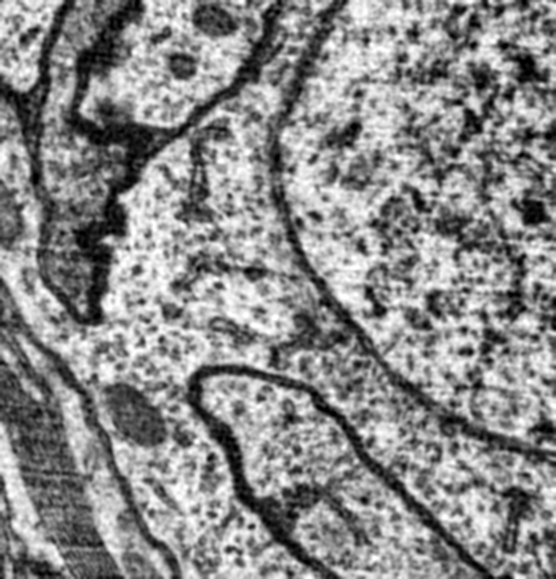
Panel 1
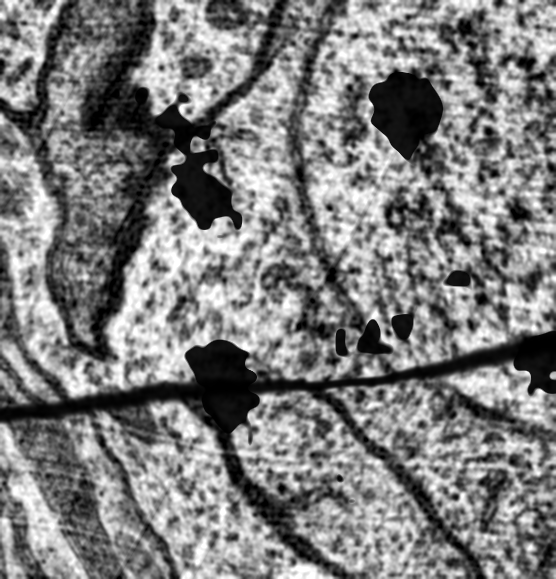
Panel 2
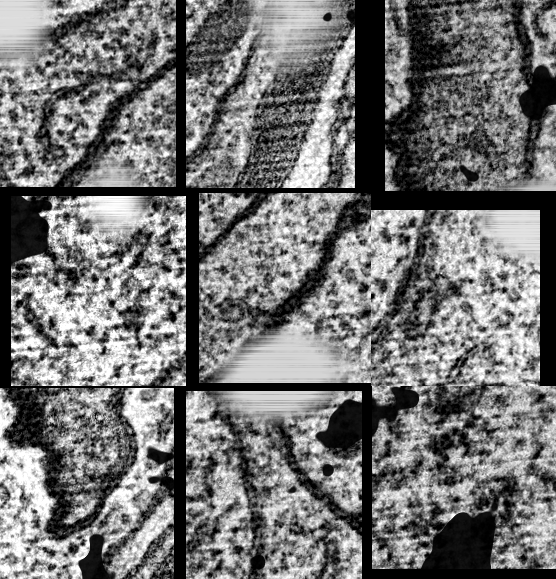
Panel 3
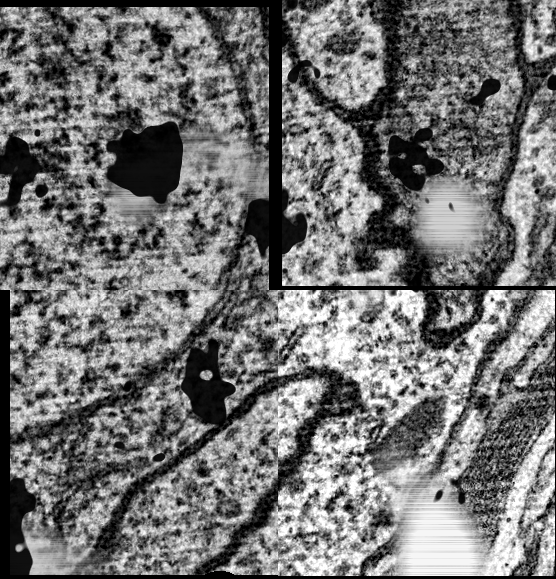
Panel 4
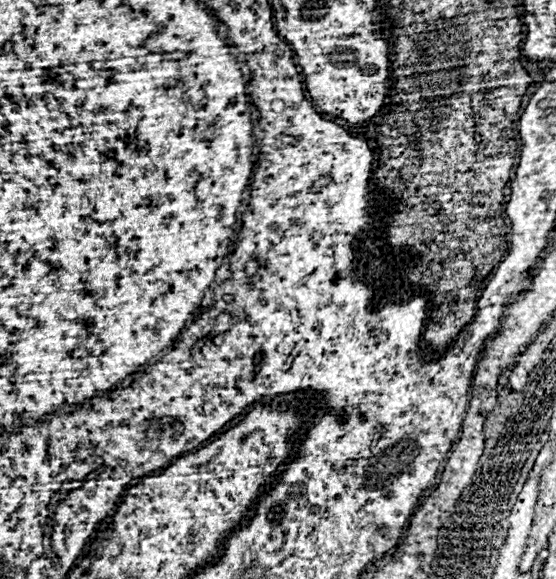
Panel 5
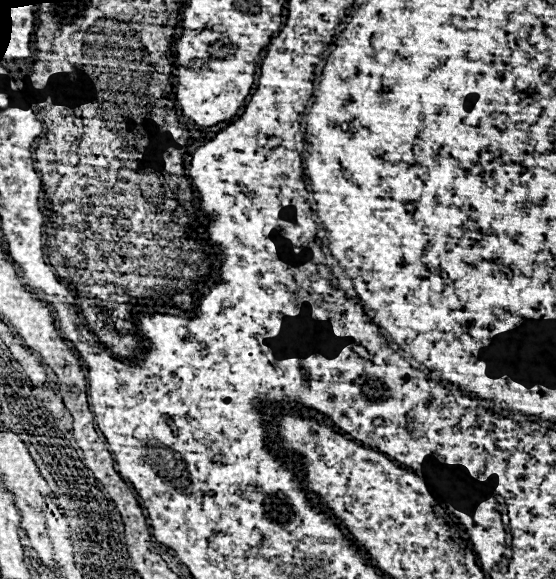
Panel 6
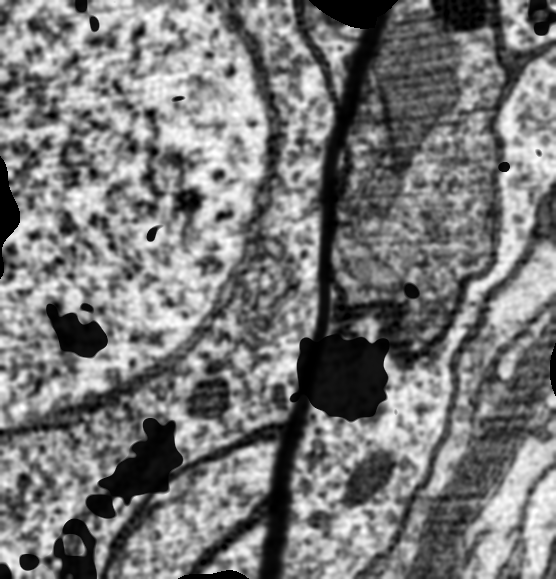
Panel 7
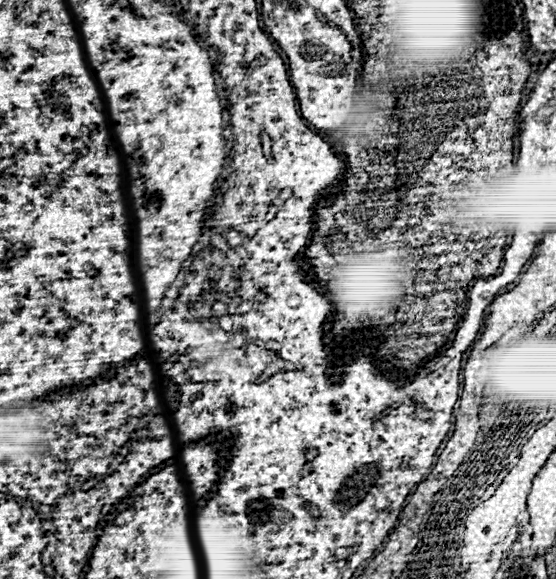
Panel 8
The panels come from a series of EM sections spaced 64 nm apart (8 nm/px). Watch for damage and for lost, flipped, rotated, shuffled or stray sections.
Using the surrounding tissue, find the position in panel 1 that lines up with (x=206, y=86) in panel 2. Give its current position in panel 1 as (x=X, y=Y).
(x=197, y=88)

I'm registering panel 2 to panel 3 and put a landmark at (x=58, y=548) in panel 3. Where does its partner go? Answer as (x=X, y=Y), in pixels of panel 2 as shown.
(x=110, y=380)

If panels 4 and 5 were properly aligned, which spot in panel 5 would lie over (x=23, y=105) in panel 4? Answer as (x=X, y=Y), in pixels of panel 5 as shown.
(x=22, y=107)

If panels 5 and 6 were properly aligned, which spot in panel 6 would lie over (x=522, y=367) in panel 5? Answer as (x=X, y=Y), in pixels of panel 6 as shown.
(x=31, y=370)

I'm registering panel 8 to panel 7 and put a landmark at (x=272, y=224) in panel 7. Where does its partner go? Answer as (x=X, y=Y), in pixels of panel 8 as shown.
(x=233, y=222)

